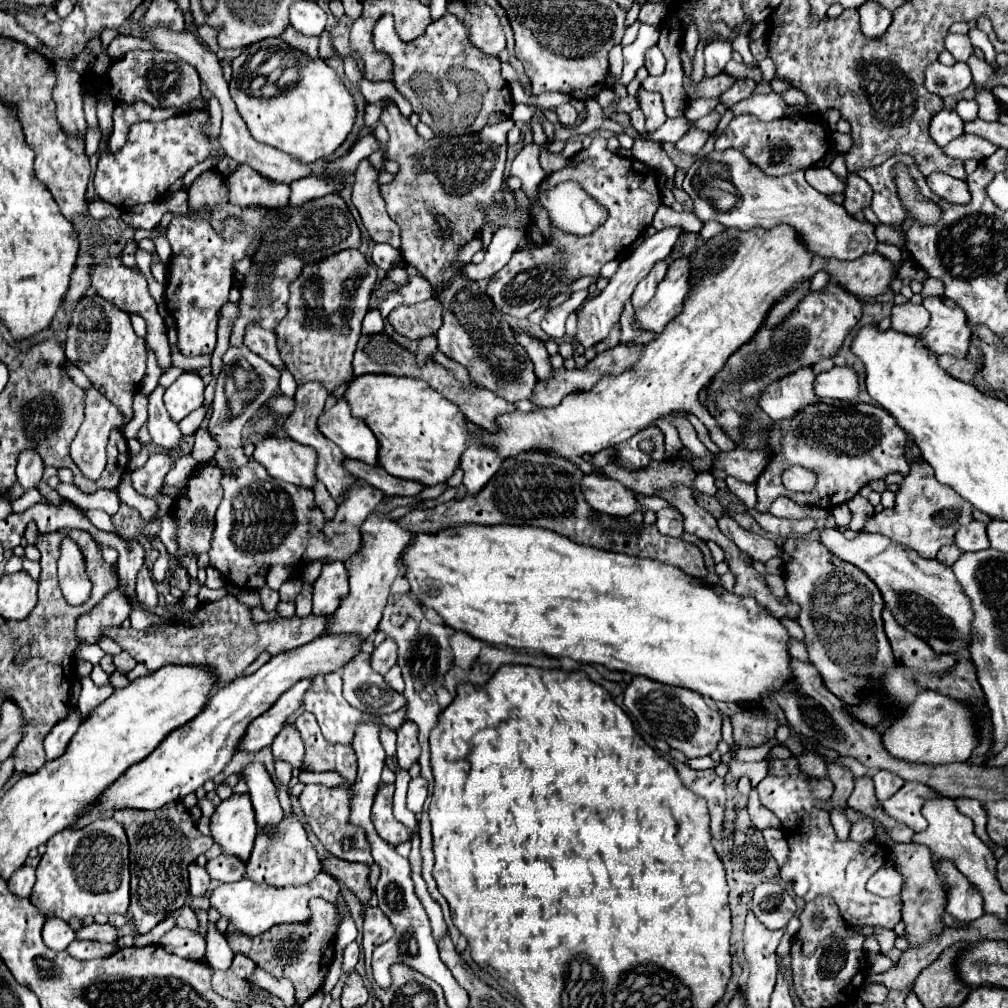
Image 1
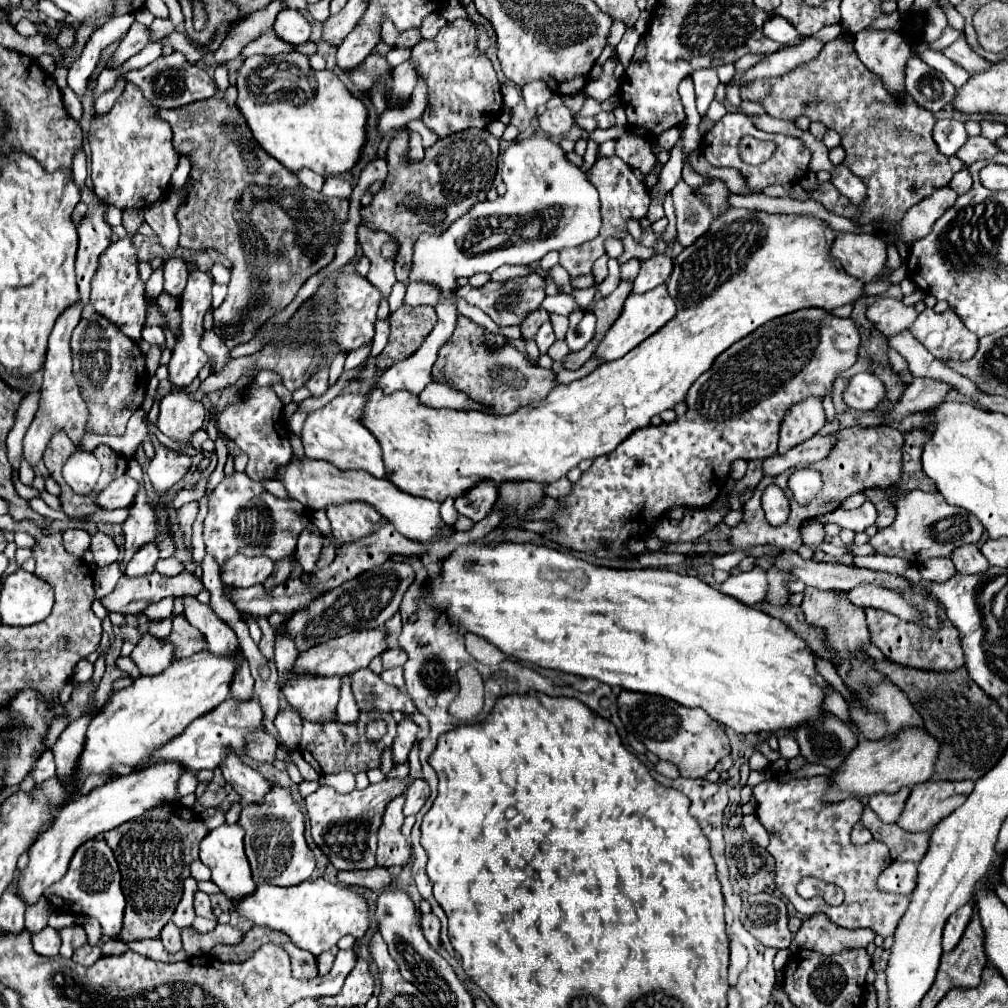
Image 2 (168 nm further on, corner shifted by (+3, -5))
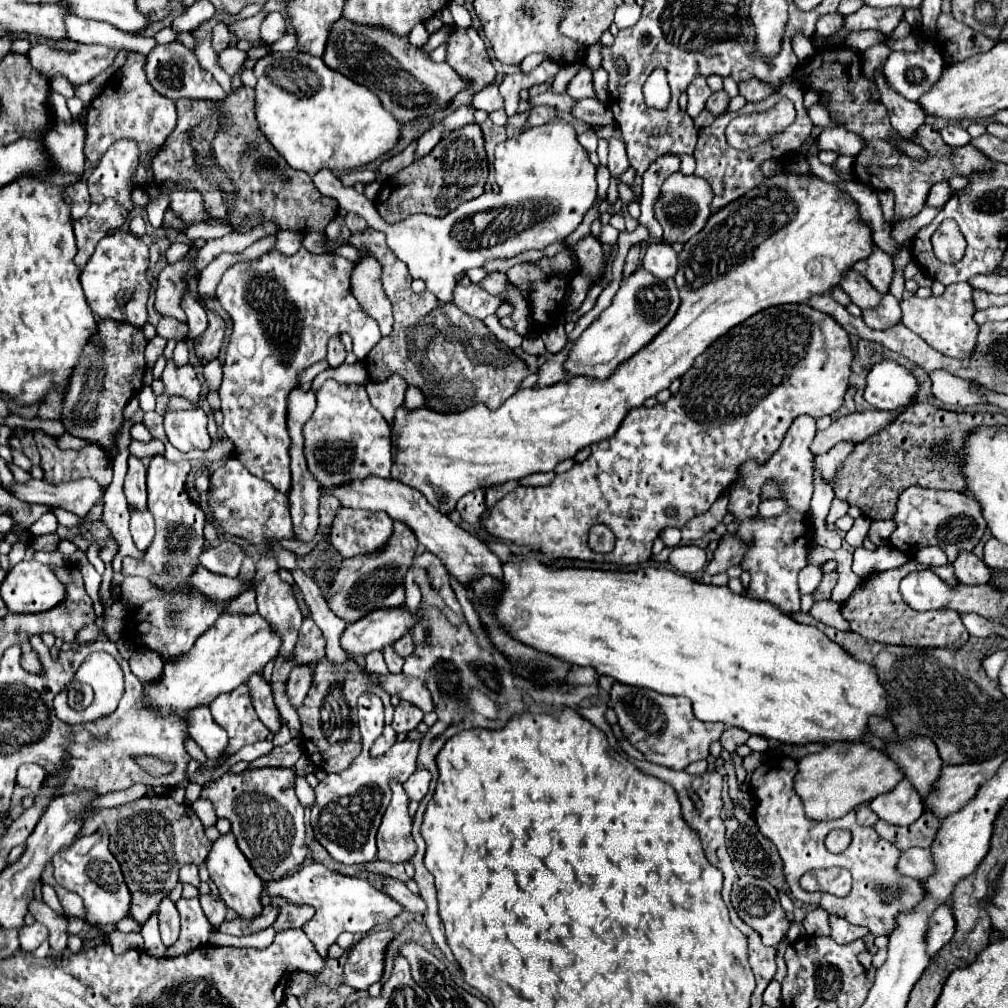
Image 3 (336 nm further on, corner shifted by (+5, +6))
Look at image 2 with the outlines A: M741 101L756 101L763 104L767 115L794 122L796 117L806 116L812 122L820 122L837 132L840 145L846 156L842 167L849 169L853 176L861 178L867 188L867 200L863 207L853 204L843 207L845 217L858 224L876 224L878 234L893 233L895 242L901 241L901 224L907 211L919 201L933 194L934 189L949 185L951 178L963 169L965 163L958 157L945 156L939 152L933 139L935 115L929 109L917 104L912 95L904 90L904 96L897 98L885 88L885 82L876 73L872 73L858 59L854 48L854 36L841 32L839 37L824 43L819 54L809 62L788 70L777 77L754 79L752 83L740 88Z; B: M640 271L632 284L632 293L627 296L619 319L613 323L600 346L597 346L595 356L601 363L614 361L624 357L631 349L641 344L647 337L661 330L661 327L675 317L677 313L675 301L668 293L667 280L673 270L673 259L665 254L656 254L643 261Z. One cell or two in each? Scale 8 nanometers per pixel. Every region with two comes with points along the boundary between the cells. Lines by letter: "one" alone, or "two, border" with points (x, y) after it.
A: one
B: two, border (665, 283), (662, 282), (641, 293), (632, 293)

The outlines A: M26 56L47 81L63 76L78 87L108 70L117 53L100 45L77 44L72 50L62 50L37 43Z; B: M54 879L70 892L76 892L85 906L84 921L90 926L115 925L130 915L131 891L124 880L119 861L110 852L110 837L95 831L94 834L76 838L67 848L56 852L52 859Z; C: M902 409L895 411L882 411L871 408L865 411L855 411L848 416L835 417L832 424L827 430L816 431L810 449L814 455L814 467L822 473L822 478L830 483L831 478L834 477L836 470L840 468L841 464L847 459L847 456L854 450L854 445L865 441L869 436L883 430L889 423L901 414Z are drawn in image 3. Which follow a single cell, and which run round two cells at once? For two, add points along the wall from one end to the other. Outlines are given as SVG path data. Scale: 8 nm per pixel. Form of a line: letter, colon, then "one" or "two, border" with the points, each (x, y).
A: one
B: one
C: two, border (853, 445), (850, 442), (841, 441), (827, 451), (814, 455)

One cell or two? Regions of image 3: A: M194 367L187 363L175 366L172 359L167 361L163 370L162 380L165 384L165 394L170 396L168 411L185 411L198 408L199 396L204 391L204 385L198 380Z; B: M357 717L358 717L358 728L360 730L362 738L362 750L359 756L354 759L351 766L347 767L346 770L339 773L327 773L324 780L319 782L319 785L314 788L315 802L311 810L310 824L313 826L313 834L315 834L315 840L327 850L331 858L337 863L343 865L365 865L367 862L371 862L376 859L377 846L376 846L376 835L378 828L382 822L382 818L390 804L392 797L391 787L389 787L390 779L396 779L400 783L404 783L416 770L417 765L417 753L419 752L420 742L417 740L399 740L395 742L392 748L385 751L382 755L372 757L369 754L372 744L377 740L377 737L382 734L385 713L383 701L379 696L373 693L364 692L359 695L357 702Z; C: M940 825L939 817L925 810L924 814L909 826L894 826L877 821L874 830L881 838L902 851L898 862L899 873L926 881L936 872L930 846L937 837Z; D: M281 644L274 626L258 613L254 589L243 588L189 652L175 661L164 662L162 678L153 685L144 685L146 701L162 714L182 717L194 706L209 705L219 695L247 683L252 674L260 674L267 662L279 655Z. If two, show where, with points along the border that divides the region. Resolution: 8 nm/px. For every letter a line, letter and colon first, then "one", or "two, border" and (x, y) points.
A: two, border (170, 397), (172, 395), (181, 395), (188, 399), (195, 407)
B: one
C: two, border (929, 849), (913, 846), (902, 851)
D: two, border (225, 613), (241, 613), (257, 613)

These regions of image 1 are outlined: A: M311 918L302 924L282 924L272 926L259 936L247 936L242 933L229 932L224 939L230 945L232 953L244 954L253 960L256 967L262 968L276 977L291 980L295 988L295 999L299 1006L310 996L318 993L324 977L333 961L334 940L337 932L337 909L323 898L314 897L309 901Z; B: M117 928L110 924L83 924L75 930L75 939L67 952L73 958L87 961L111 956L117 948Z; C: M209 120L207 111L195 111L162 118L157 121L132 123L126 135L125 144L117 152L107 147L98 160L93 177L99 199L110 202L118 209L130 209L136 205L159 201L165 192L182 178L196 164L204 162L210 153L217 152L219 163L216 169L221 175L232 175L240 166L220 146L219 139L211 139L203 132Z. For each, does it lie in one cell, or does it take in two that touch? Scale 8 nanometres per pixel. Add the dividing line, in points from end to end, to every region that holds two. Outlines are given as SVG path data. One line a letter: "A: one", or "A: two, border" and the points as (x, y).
A: one
B: two, border (75, 939), (91, 939), (115, 943)
C: one

